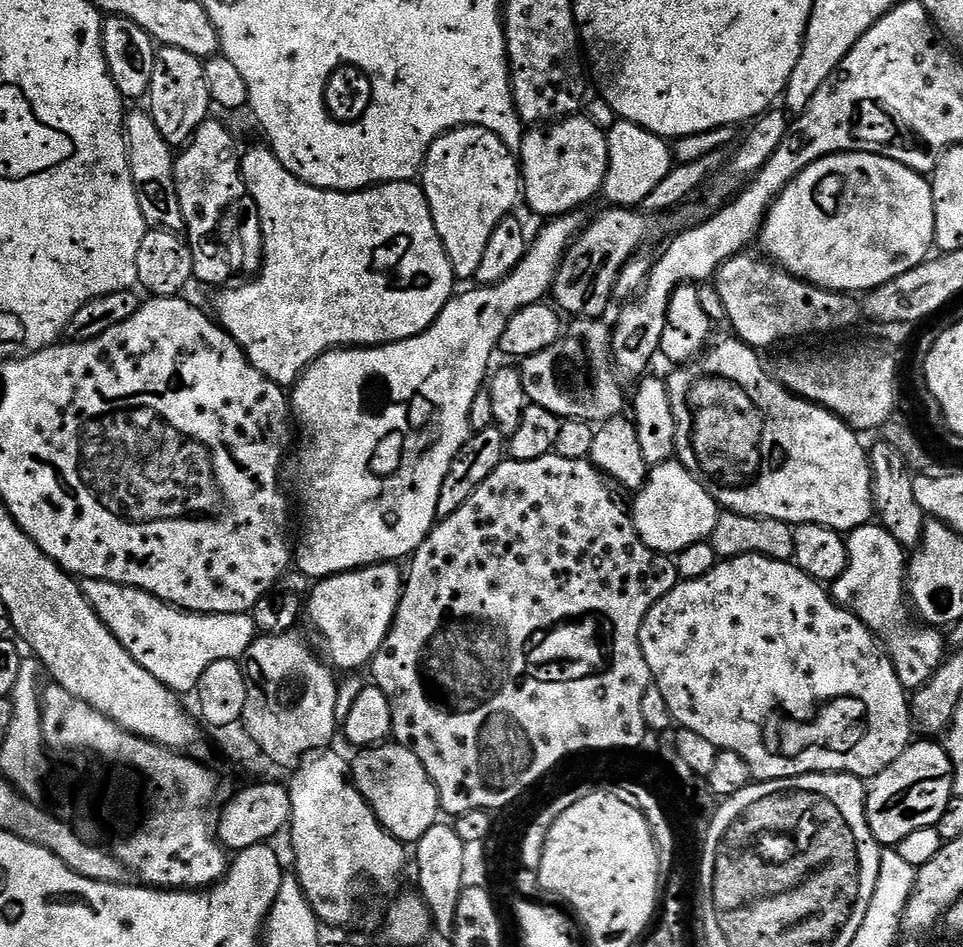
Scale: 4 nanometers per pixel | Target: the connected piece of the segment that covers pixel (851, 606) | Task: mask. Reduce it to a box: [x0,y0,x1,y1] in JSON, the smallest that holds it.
[831,522,946,689]

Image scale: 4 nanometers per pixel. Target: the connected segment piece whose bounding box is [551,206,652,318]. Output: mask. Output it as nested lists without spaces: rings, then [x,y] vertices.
[[[631,207],[607,209],[592,225],[585,227],[572,241],[564,261],[552,284],[551,295],[556,296],[554,304],[561,313],[572,318],[600,318],[608,308],[608,300],[613,299],[612,287],[616,285],[618,274],[626,262],[641,251],[652,232],[652,224],[647,215]]]

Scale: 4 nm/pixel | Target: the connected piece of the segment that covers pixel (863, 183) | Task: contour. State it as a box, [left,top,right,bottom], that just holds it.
[762,152,936,294]

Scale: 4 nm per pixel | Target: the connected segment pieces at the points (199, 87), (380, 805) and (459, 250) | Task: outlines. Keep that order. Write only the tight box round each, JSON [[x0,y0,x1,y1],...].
[[146,47,214,150],[350,742,440,845],[422,128,522,281]]

